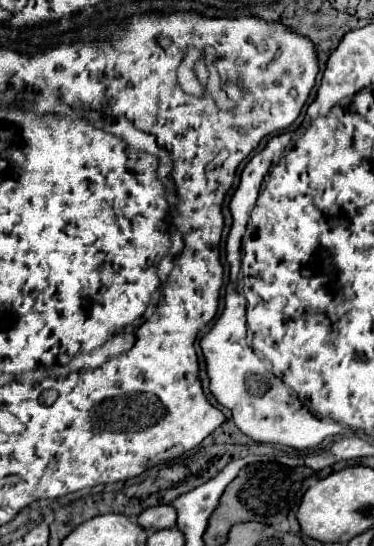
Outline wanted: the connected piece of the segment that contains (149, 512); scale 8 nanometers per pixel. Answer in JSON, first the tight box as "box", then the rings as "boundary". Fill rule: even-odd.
{"box":[139,504,177,530],"boundary":[[[161,504],[161,506],[153,506],[147,508],[145,512],[141,512],[139,516],[139,524],[145,530],[161,530],[161,528],[173,528],[177,520],[175,508],[169,504]]]}

